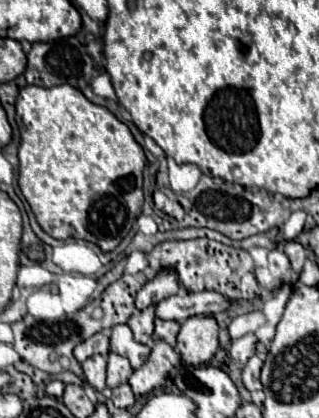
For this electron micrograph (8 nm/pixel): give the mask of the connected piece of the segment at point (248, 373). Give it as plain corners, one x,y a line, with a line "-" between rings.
253,355
247,365
243,367
243,385
247,387
247,391
255,391
255,389
261,389
261,381
259,381
259,373
261,373
261,367
263,367
263,361

